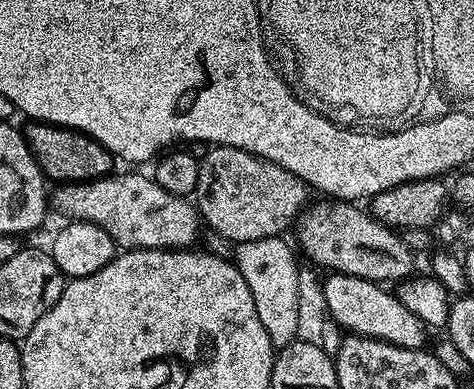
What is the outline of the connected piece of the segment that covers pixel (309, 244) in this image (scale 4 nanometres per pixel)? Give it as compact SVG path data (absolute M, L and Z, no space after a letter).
M323 199L316 209L308 208L297 225L298 248L301 251L303 248L304 253L317 264L324 265L324 270L335 273L380 283L398 283L412 276L414 269L411 268L415 265L416 254L410 244L396 230L371 216L366 208L359 208L363 207L350 201L334 199Z

